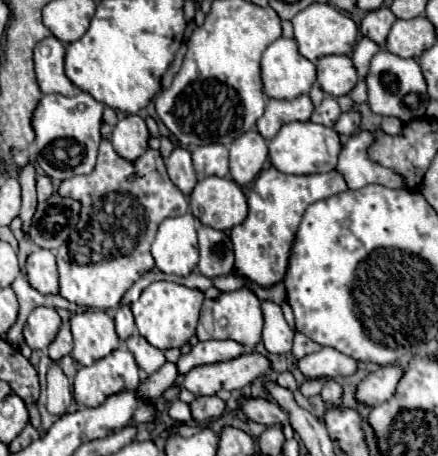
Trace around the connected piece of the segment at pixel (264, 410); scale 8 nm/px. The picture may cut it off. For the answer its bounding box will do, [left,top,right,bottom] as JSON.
[243,398,285,424]

